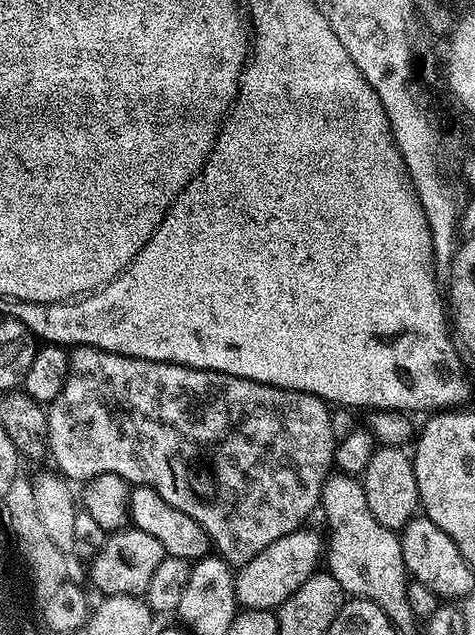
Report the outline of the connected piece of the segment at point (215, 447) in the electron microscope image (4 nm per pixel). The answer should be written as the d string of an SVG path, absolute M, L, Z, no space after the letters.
M76 345L69 350L70 366L68 379L64 383L64 391L55 401L51 401L46 409L46 443L49 456L62 477L74 483L85 483L96 475L120 475L131 486L146 485L155 489L164 499L164 503L172 503L176 511L184 511L210 537L210 544L220 554L222 560L229 561L231 566L240 567L251 561L268 543L276 543L276 539L284 539L284 535L294 533L303 528L310 517L310 512L319 508L322 500L322 484L332 472L336 442L332 435L332 419L327 402L311 393L301 393L295 389L281 389L275 385L265 385L252 379L244 379L227 373L217 373L211 369L193 369L187 365L173 365L167 361L149 361L139 357L120 355L112 351L97 349L91 345Z

